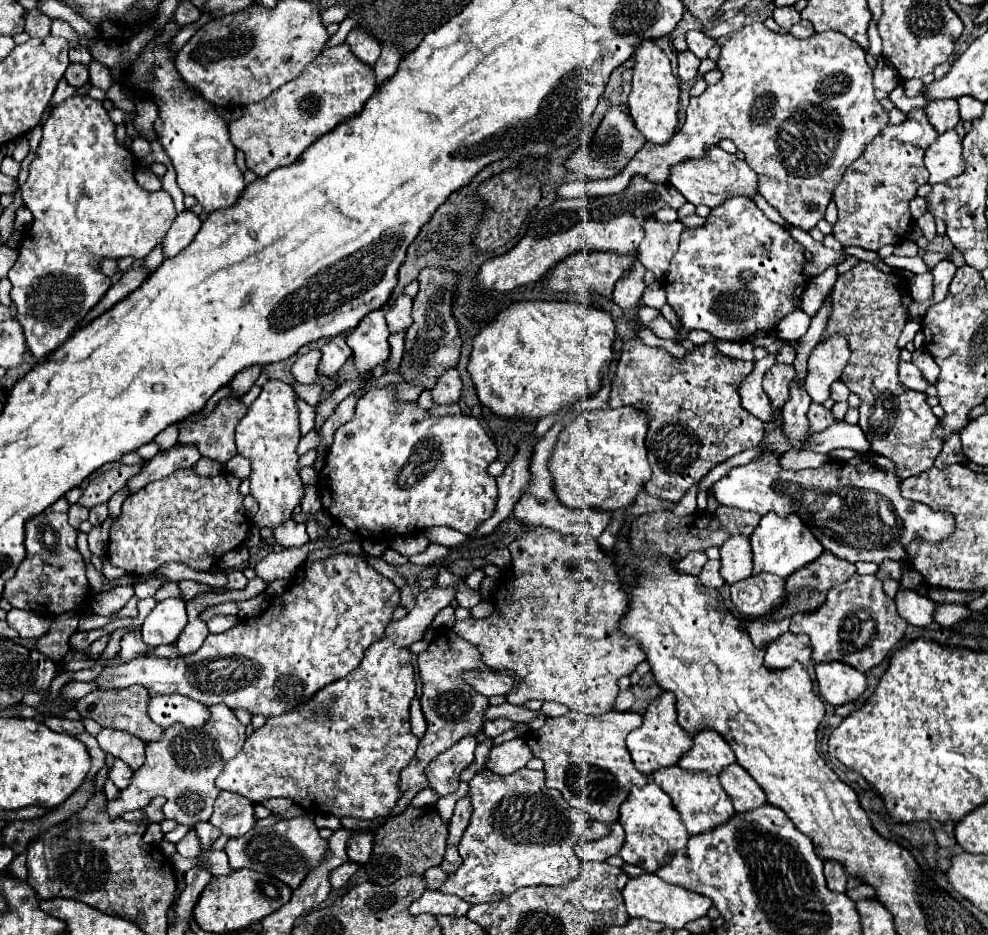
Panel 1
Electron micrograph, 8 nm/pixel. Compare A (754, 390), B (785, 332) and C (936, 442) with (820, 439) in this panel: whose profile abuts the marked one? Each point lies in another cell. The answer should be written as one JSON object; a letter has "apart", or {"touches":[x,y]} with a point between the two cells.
{"A":"apart","B":"apart","C":{"touches":[865,435]}}

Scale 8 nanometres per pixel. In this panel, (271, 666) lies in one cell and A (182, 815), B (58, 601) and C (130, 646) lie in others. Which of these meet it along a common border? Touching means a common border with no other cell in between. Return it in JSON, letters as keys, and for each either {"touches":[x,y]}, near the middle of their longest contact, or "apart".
{"A":{"touches":[222,704]},"B":"apart","C":{"touches":[132,659]}}

